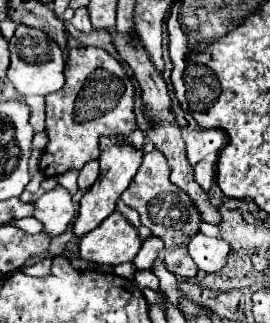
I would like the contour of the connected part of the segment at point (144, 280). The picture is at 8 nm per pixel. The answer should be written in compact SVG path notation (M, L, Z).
M137 270L135 272L135 282L141 290L145 288L153 288L153 290L160 290L159 278L151 272L151 270Z

